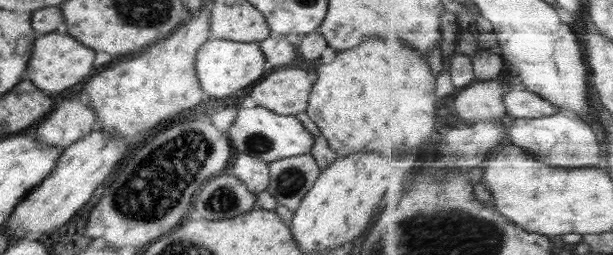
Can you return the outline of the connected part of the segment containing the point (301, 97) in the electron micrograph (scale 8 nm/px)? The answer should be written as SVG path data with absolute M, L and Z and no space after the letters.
M288 68L288 70L279 70L270 73L263 80L252 88L250 98L256 102L256 105L272 110L276 114L296 115L299 112L305 112L309 106L309 94L313 83L308 79L306 70L300 68Z

